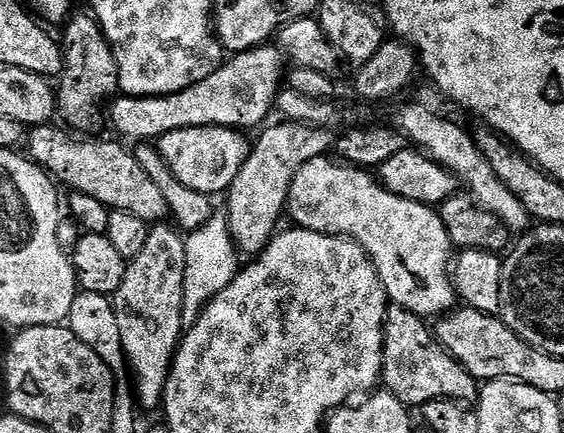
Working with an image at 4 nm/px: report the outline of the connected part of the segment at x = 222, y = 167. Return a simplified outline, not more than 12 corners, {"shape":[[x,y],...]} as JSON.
{"shape":[[209,125],[172,131],[156,147],[172,175],[225,194],[251,146]]}

